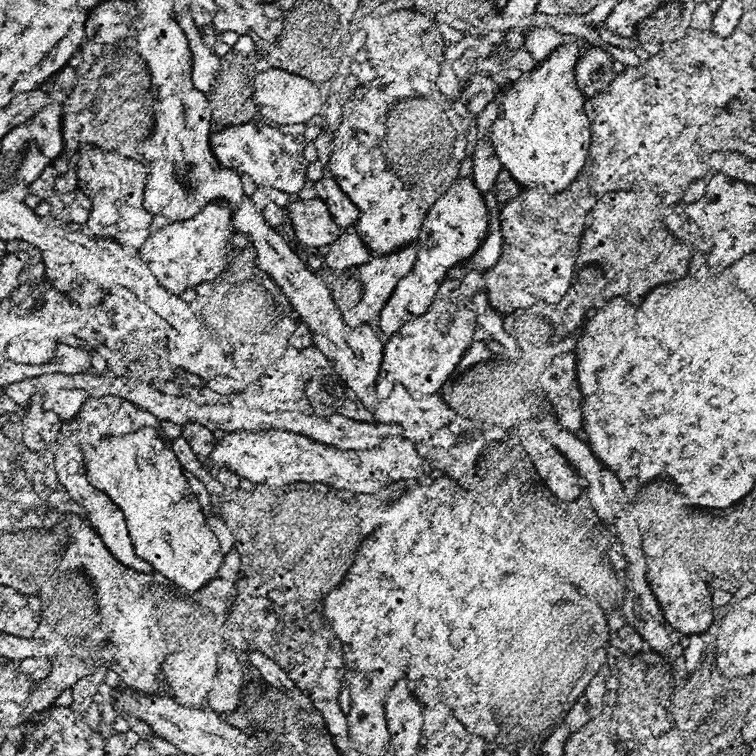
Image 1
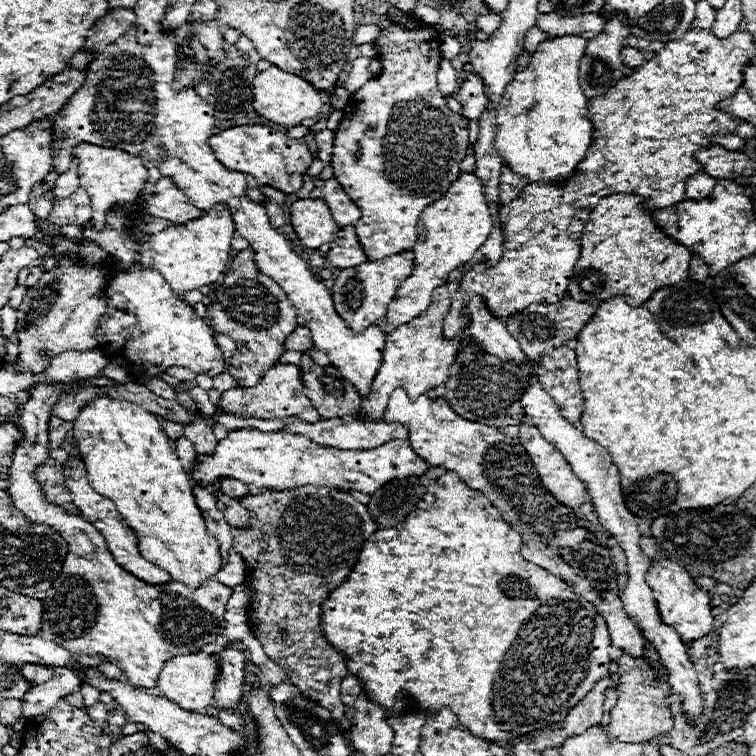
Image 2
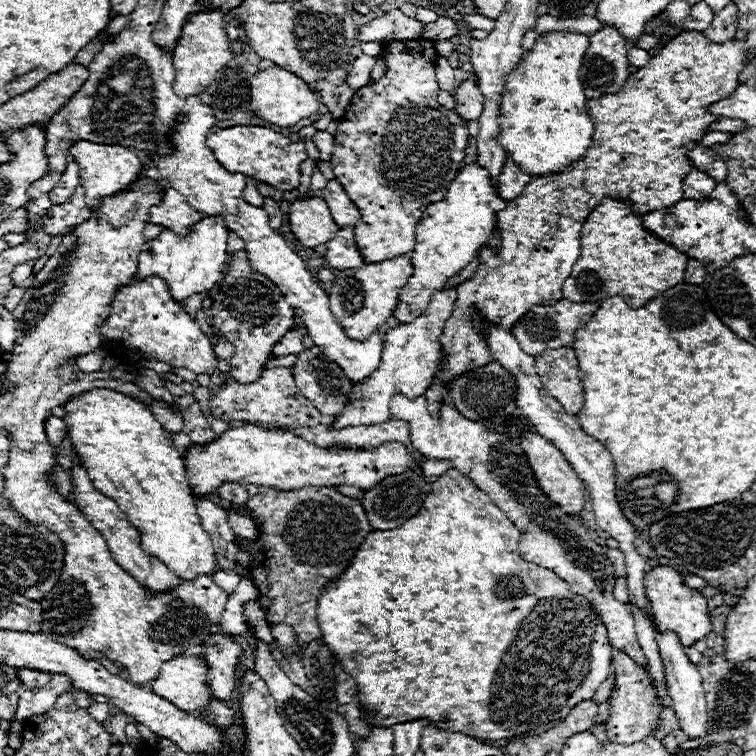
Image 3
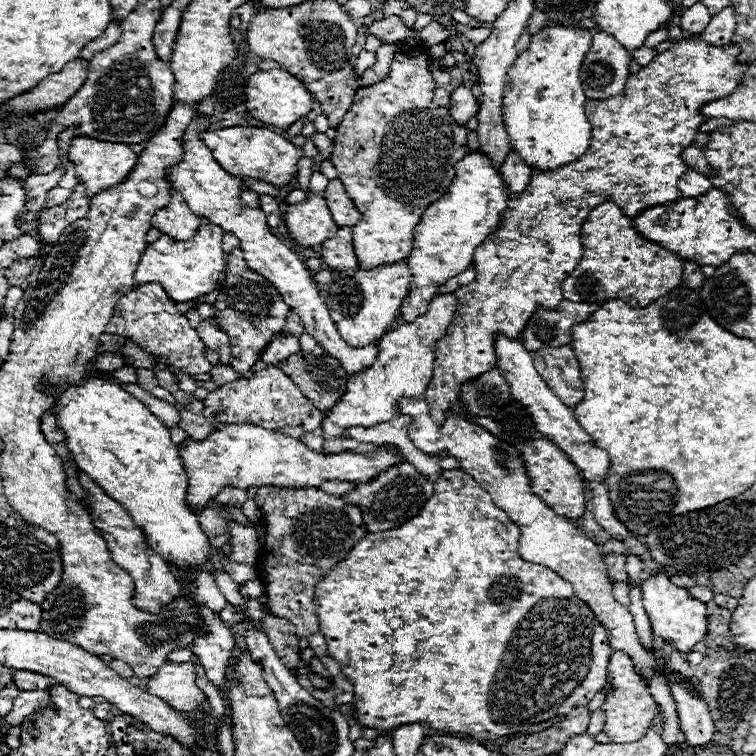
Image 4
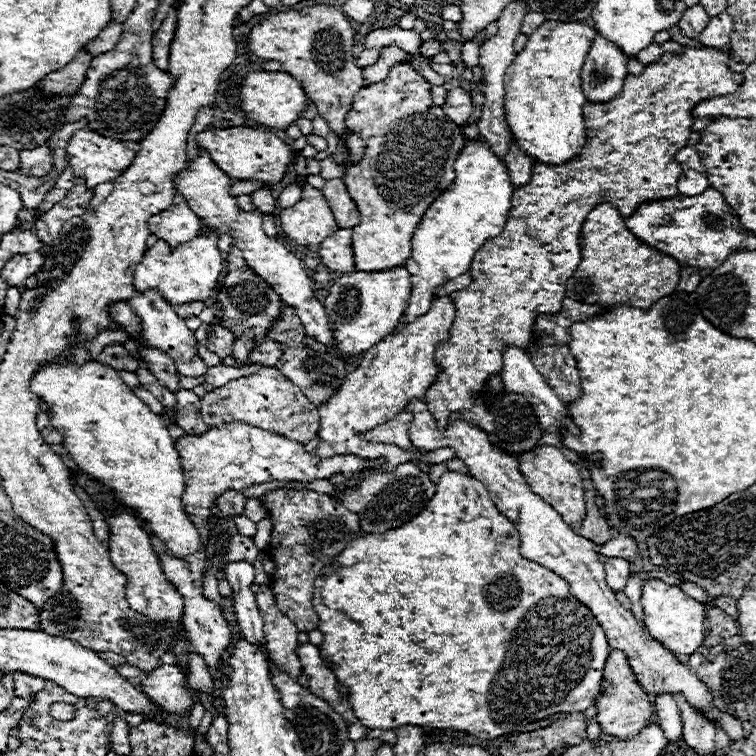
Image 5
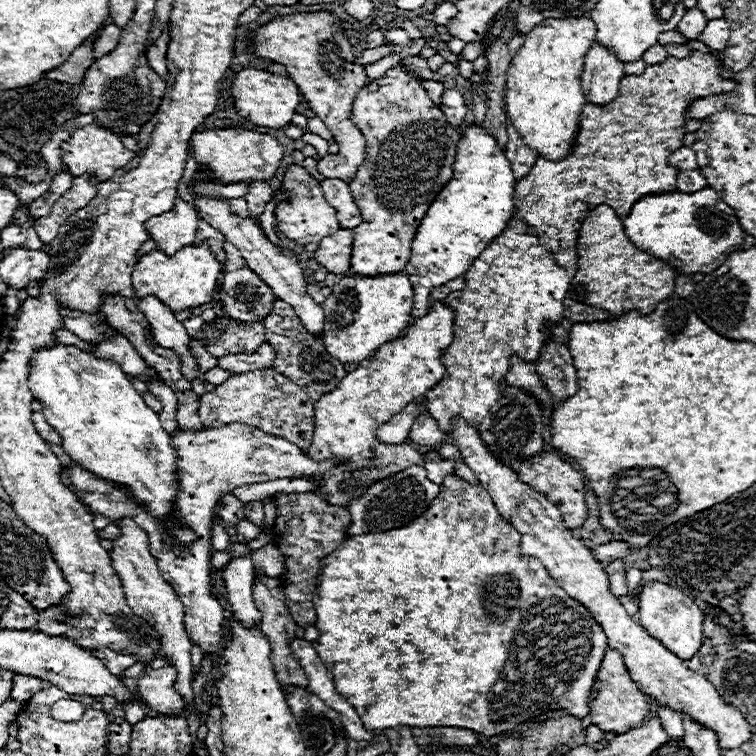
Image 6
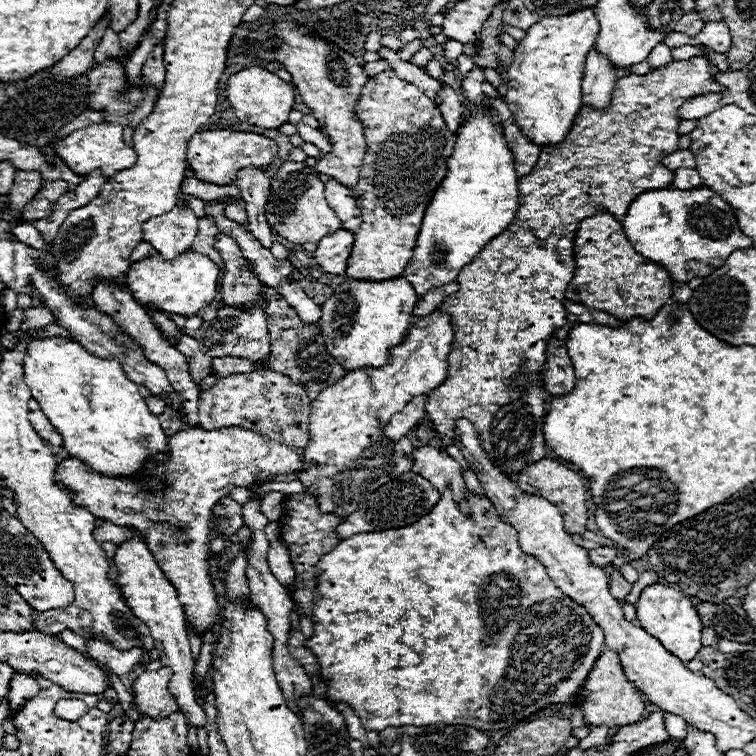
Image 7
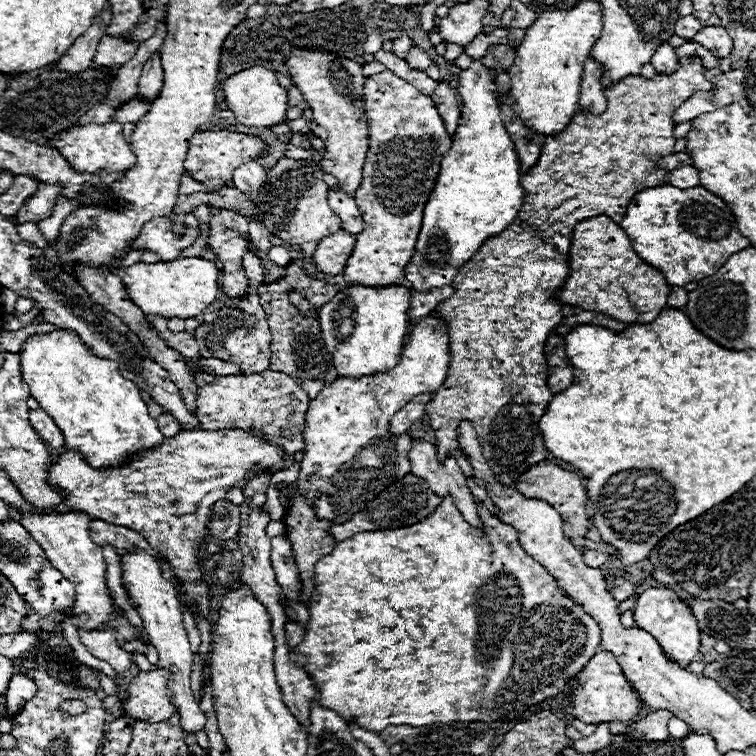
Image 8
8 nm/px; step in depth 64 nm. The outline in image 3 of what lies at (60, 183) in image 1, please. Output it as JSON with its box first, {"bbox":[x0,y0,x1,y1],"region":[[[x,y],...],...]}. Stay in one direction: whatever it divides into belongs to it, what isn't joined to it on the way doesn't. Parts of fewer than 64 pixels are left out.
{"bbox":[50,162,78,204],"region":[[[68,162],[68,168],[62,172],[60,182],[52,188],[50,192],[50,200],[52,204],[62,204],[66,202],[78,188],[78,164],[76,162]]]}

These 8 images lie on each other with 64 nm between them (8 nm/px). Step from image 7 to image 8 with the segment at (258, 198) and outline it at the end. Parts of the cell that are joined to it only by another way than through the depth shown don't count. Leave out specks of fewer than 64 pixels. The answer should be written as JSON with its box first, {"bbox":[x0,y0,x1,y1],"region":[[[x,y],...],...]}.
{"bbox":[232,160,266,202],"region":[[[250,160],[248,164],[242,164],[240,168],[236,168],[232,176],[232,184],[240,188],[240,192],[244,192],[246,196],[252,196],[252,202],[254,202],[260,196],[260,188],[264,186],[264,176],[266,176],[266,170],[262,168],[262,164],[258,164],[256,160]]]}

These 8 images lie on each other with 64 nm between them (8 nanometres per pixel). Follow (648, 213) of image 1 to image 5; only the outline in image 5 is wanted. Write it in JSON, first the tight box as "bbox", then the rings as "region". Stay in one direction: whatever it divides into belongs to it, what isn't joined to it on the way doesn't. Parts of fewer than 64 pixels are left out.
{"bbox":[566,204,682,308],"region":[[[612,204],[596,206],[584,220],[580,236],[582,260],[574,276],[566,284],[566,296],[584,304],[626,304],[634,308],[650,308],[656,300],[672,294],[680,280],[682,266],[668,254],[640,242],[628,228]]]}

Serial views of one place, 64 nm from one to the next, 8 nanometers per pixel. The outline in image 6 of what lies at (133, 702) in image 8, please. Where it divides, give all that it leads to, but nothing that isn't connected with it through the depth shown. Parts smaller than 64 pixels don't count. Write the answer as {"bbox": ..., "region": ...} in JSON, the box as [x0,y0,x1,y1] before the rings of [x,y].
{"bbox":[138,666,188,714],"region":[[[164,666],[158,670],[148,668],[138,680],[138,696],[142,704],[158,714],[182,714],[188,704],[174,688],[176,676],[174,666]]]}

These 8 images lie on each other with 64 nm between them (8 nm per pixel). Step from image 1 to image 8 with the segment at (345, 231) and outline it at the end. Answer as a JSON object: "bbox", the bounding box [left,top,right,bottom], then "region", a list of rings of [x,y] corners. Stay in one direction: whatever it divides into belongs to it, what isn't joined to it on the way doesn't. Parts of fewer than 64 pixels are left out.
{"bbox":[312,230,356,276],"region":[[[344,230],[334,232],[332,236],[326,236],[324,240],[318,242],[318,248],[312,256],[314,266],[320,272],[326,272],[326,274],[332,274],[332,276],[342,274],[344,266],[346,266],[346,260],[352,254],[354,240],[356,238],[348,232],[344,232]]]}

